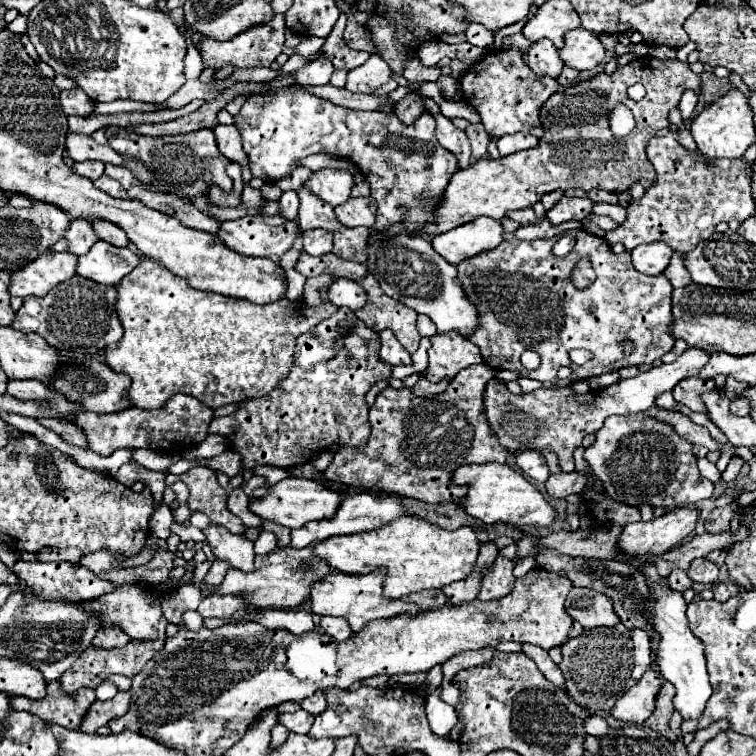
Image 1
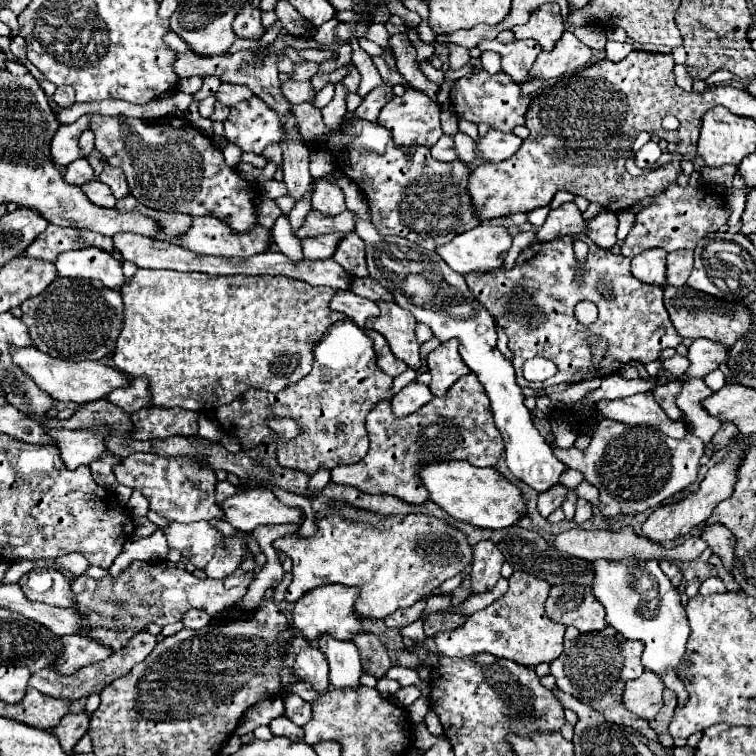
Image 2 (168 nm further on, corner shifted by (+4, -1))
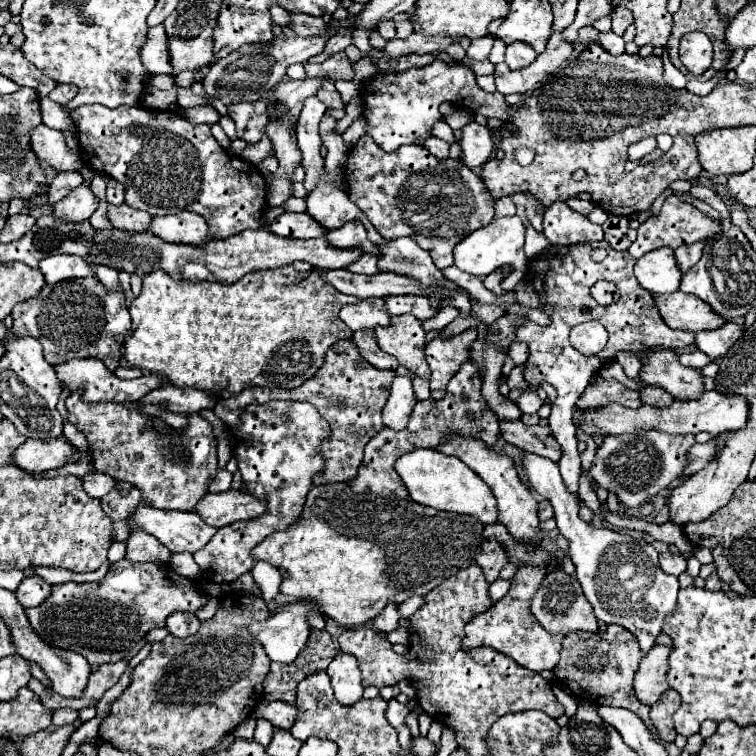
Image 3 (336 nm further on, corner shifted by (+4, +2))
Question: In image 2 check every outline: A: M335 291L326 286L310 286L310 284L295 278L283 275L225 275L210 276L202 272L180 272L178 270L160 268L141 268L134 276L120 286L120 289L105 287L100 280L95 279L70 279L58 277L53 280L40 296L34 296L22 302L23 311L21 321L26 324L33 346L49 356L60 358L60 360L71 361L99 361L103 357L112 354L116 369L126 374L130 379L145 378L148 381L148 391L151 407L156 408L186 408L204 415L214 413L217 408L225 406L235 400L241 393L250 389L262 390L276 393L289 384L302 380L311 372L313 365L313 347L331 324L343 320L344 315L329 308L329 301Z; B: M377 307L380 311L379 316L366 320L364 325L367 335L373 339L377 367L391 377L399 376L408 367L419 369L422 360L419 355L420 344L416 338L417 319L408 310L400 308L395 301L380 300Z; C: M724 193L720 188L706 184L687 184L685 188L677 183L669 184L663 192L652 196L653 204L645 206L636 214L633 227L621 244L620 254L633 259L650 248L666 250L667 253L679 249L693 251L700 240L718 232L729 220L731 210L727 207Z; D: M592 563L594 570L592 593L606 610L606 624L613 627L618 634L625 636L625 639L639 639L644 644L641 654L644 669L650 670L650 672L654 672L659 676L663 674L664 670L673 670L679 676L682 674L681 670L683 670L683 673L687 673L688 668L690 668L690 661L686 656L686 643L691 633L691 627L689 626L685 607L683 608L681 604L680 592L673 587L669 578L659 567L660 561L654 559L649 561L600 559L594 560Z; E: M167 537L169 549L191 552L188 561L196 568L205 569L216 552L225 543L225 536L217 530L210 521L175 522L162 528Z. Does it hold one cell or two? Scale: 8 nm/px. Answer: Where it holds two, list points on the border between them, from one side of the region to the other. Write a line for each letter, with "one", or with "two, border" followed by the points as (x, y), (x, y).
A: two, border (120, 289), (122, 321), (112, 353)
B: two, border (366, 331), (378, 331), (385, 338), (390, 350), (407, 367)
C: one
D: one
E: one

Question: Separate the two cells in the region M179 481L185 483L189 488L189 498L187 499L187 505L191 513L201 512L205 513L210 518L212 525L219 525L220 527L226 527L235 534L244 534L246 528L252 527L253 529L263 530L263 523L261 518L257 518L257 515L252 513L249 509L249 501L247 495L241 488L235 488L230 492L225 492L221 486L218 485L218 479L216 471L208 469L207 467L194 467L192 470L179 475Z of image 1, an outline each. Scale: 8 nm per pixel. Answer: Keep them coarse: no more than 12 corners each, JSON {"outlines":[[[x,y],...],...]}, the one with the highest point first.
{"outlines":[[[194,467],[179,475],[189,488],[191,513],[212,525],[244,534],[241,519],[226,507],[228,492],[216,471]],[[243,489],[227,494],[226,507],[245,528],[262,531],[261,518],[250,511]]]}

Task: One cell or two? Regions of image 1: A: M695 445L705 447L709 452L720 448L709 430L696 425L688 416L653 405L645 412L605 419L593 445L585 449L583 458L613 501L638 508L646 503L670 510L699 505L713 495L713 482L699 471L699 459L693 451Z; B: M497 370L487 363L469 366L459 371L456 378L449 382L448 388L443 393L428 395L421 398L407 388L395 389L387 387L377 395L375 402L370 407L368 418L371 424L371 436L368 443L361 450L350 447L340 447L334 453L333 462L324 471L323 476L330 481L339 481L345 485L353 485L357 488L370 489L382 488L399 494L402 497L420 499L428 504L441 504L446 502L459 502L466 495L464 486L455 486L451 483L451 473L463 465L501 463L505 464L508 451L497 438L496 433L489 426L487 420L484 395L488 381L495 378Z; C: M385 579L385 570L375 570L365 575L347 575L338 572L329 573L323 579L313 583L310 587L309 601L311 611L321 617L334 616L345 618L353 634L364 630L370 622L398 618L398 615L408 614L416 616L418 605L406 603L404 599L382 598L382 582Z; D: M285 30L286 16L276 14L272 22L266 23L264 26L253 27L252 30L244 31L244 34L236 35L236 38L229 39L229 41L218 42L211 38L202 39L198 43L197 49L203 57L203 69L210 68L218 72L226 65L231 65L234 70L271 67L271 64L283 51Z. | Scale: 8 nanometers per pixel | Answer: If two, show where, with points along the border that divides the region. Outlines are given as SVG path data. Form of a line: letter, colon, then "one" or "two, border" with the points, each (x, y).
A: two, border (644, 412), (646, 416), (666, 422), (680, 436), (686, 438), (693, 445)
B: one
C: one
D: one

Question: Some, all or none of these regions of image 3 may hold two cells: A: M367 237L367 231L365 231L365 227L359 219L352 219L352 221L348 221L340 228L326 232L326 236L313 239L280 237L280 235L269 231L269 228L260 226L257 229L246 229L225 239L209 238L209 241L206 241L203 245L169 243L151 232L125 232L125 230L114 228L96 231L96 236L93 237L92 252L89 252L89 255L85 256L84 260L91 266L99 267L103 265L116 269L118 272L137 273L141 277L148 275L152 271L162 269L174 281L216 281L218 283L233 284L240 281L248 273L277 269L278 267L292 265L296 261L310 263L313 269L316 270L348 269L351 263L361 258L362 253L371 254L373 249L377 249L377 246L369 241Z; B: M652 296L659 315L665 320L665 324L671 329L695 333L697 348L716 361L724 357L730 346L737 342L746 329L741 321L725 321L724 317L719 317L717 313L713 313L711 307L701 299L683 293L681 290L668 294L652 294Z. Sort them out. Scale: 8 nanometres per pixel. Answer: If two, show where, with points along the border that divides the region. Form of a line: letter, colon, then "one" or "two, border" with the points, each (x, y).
A: two, border (326, 235), (326, 239), (334, 246), (339, 248), (358, 247), (364, 251)
B: two, border (726, 321), (720, 327), (711, 330), (701, 330), (695, 333)

